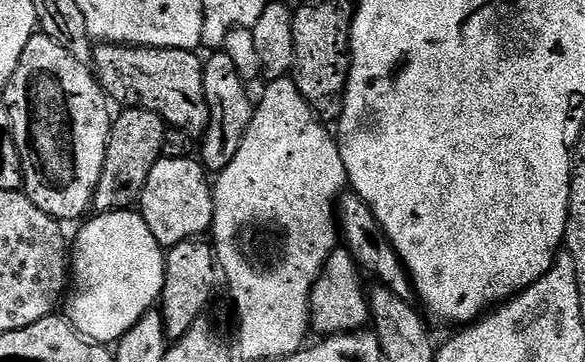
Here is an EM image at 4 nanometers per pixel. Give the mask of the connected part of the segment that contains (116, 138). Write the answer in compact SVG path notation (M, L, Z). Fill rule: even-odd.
M126 108L118 113L109 131L103 174L93 196L92 211L97 214L132 209L140 201L143 186L147 186L147 178L155 162L163 158L161 151L167 127L165 120L159 118L159 114L142 108Z

